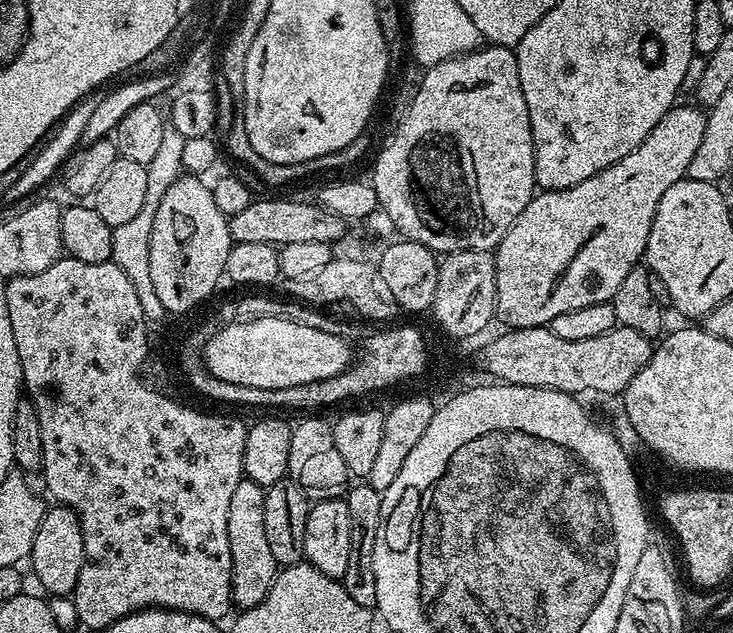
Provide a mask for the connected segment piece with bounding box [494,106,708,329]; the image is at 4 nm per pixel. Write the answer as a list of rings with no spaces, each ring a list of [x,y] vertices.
[[[673,106],[662,118],[662,122],[658,122],[658,126],[654,126],[654,130],[650,130],[650,134],[644,139],[642,146],[638,146],[633,152],[626,154],[626,158],[606,166],[606,170],[586,178],[586,182],[578,182],[578,186],[537,191],[533,195],[532,201],[526,206],[526,210],[522,210],[522,214],[518,214],[518,218],[514,218],[514,226],[510,226],[510,230],[506,230],[502,242],[497,244],[494,249],[496,257],[496,316],[498,320],[504,323],[504,326],[509,329],[543,328],[551,325],[552,320],[558,318],[558,314],[566,314],[566,310],[582,310],[582,306],[606,304],[611,302],[614,294],[618,294],[618,286],[622,286],[622,281],[626,279],[626,274],[630,274],[630,270],[637,268],[641,261],[644,260],[646,242],[650,238],[650,226],[654,222],[658,202],[662,202],[662,194],[666,194],[666,190],[670,190],[670,186],[674,186],[674,182],[687,177],[690,162],[693,160],[694,153],[698,150],[698,146],[702,143],[702,138],[706,134],[707,115],[696,106],[691,106],[692,108],[680,107]]]

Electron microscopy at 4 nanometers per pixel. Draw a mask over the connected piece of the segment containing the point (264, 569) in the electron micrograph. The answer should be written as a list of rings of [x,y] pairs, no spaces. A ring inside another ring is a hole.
[[[243,479],[238,482],[234,495],[230,497],[230,511],[226,517],[226,534],[230,538],[232,559],[232,602],[243,610],[258,606],[262,598],[276,581],[278,565],[266,539],[266,489],[258,482]]]

